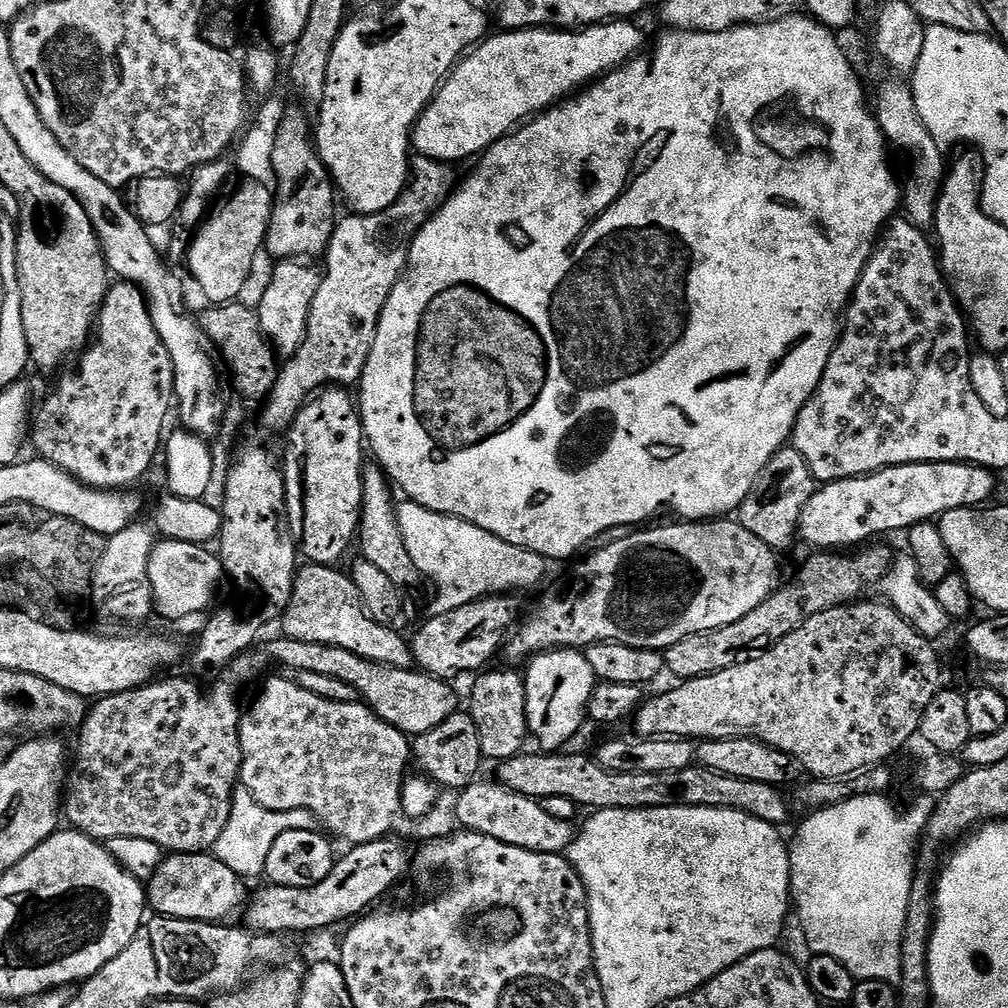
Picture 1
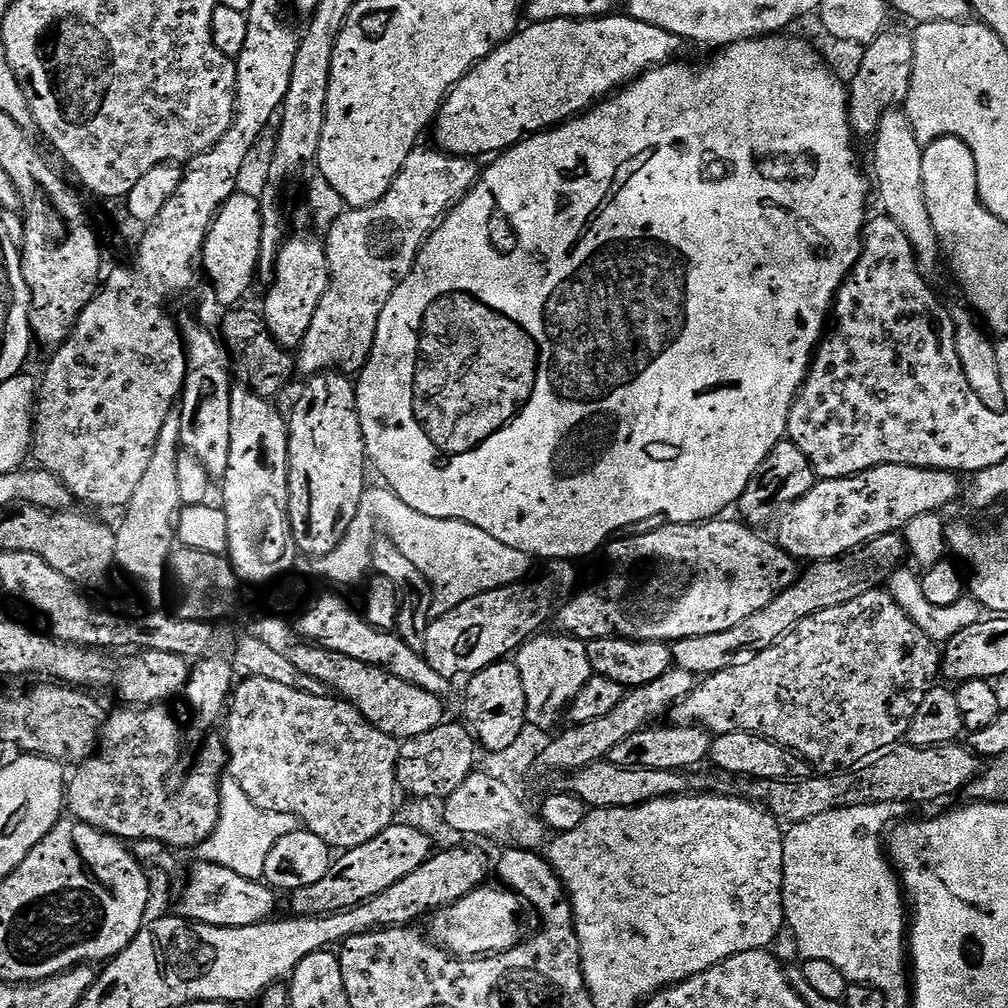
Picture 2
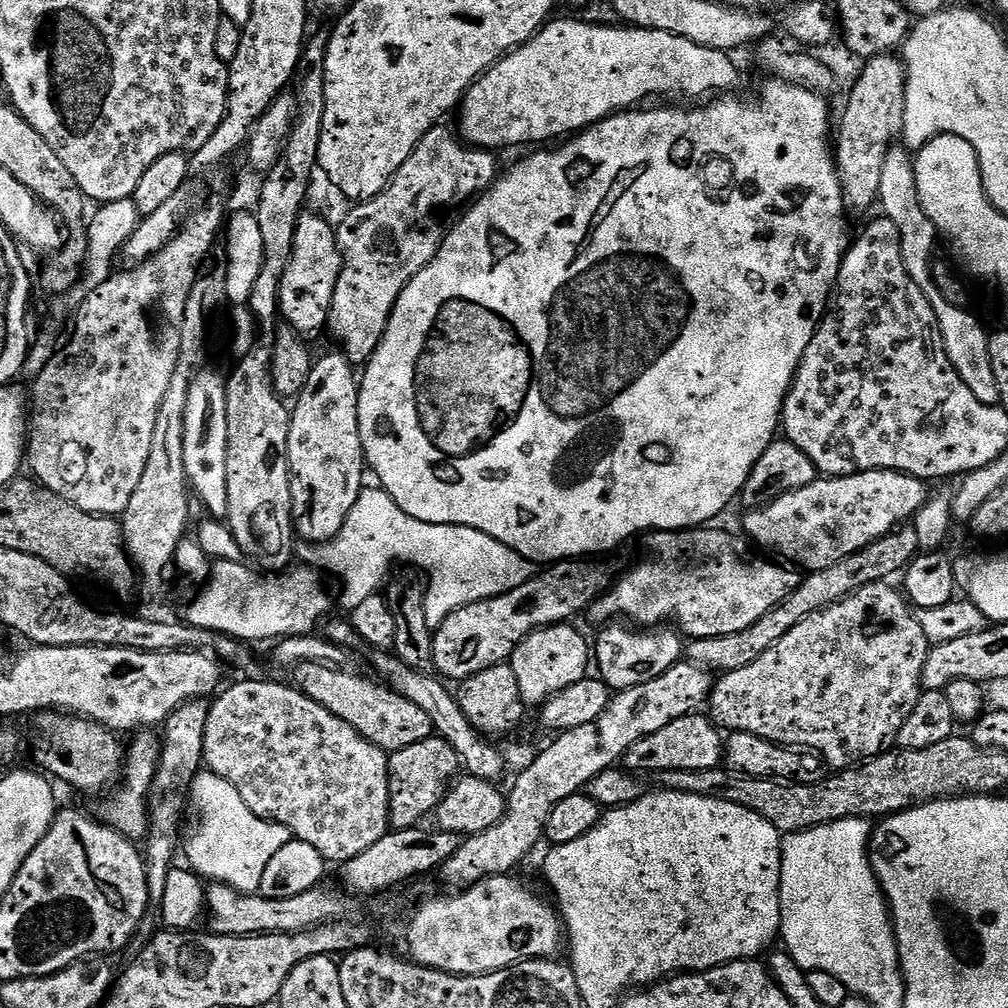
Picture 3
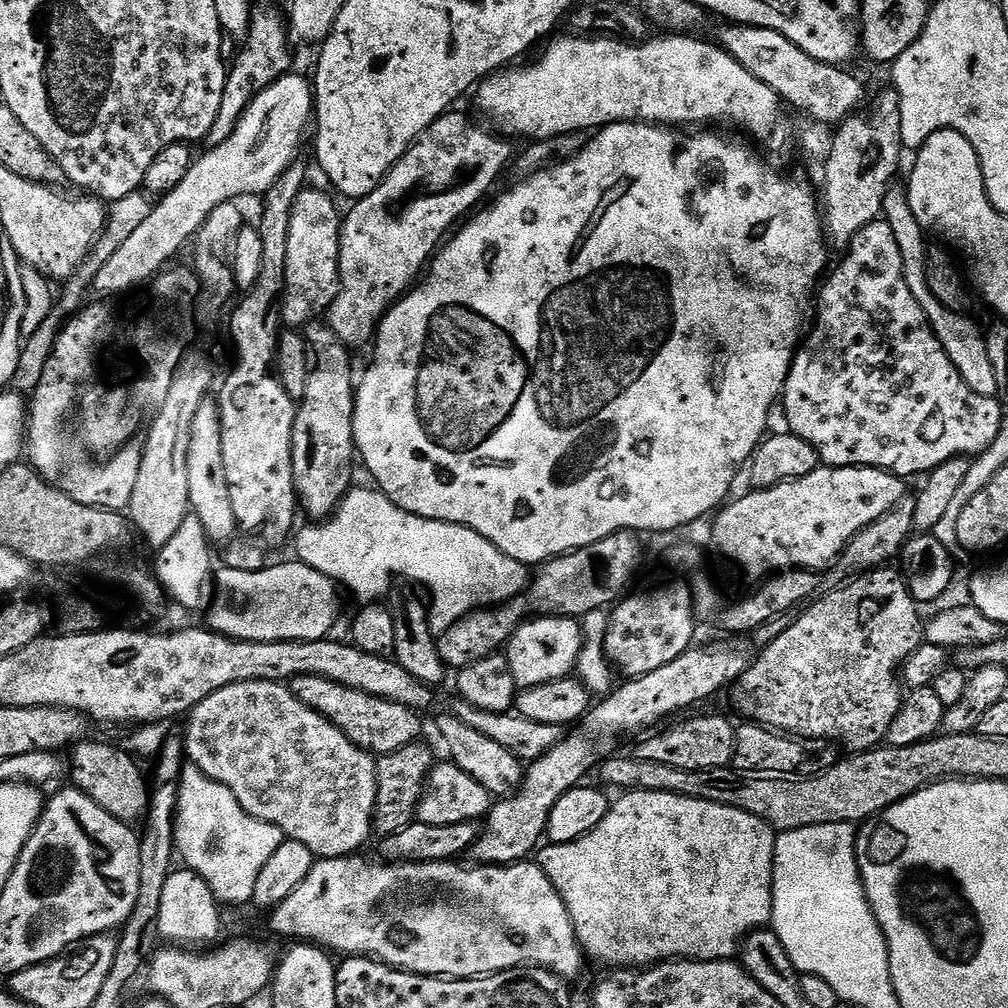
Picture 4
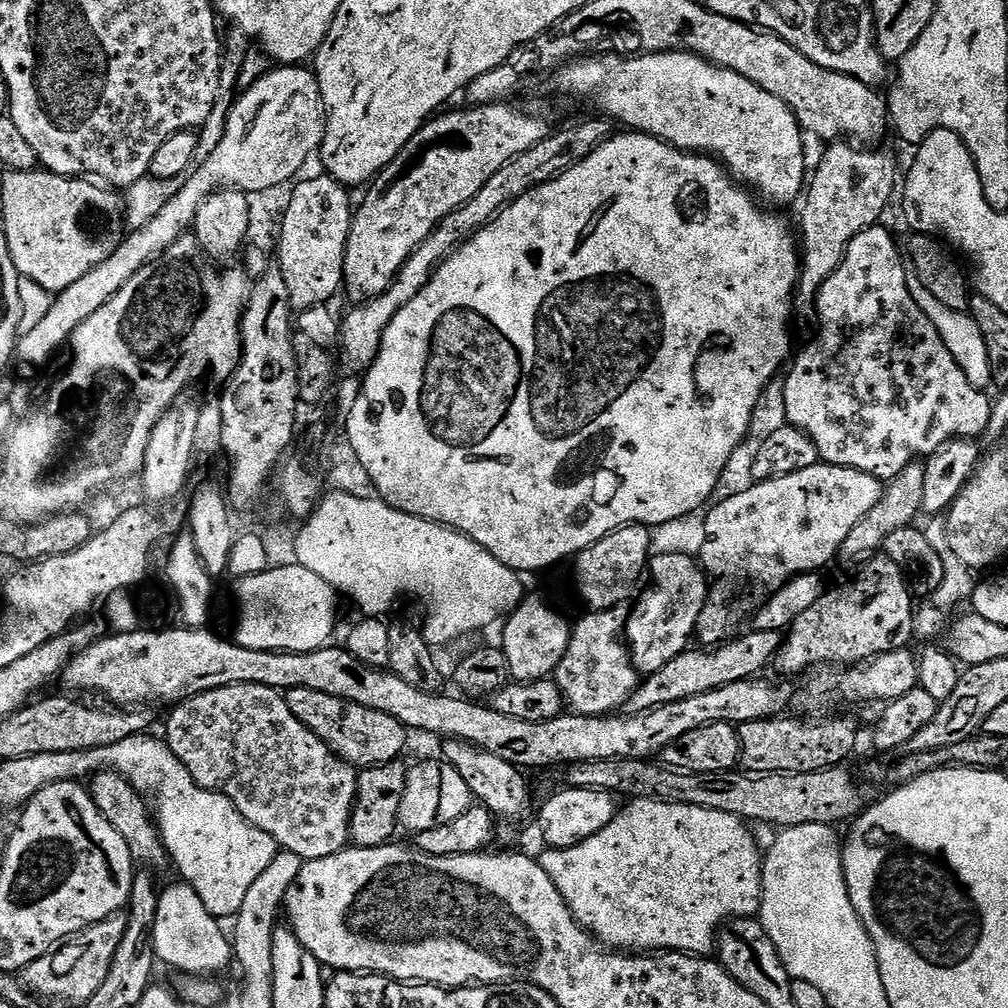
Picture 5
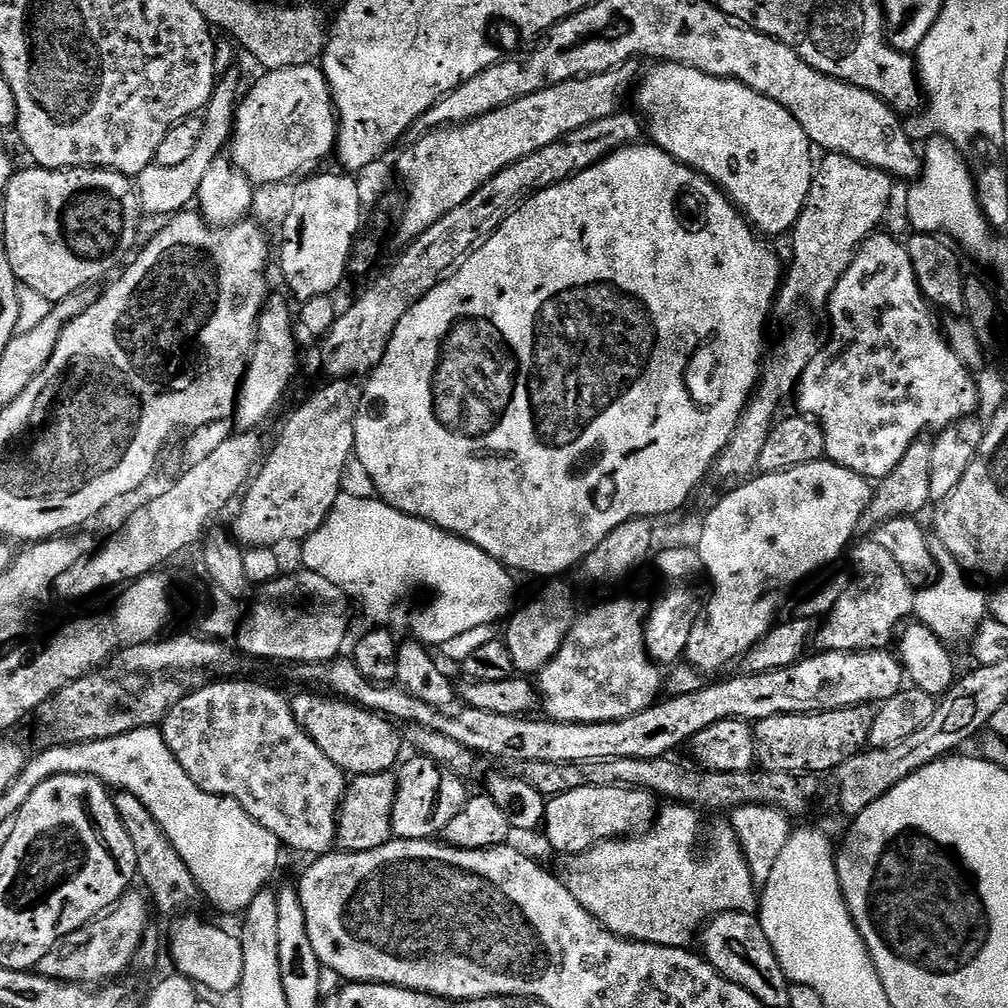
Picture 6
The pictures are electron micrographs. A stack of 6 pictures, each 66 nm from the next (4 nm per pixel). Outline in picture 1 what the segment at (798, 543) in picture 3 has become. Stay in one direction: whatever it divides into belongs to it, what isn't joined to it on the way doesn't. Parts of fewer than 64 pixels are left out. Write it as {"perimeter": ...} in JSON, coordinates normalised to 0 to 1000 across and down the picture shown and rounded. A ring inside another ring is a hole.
{"perimeter":[[[923,458],[875,464],[862,472],[829,476],[811,483],[804,498],[800,498],[792,532],[806,546],[845,546],[877,534],[880,528],[896,529],[908,520],[928,517],[942,506],[979,501],[988,488],[984,472],[987,472],[985,465],[969,460]]]}

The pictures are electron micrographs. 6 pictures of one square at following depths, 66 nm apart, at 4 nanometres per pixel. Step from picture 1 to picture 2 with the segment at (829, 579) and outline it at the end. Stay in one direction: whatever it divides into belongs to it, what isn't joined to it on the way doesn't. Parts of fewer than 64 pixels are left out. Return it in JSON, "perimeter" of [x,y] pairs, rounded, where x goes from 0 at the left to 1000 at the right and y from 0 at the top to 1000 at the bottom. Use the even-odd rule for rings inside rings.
{"perimeter":[[[884,528],[837,552],[803,559],[799,563],[802,564],[799,567],[797,564],[789,577],[776,589],[772,589],[764,601],[756,601],[756,605],[752,605],[752,609],[744,609],[740,617],[732,617],[732,621],[724,621],[724,625],[715,625],[713,629],[696,629],[670,636],[666,640],[668,660],[691,673],[719,667],[724,665],[724,661],[740,661],[740,657],[748,657],[756,645],[764,645],[764,641],[771,639],[800,613],[815,605],[835,601],[847,593],[855,593],[855,589],[880,580],[883,572],[898,559],[900,552],[901,541],[896,531]]]}

